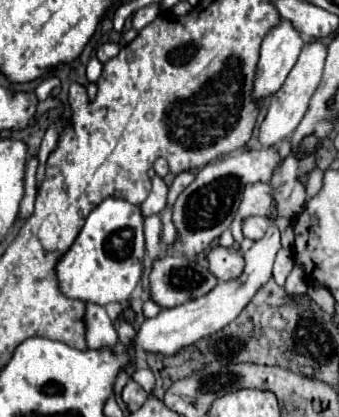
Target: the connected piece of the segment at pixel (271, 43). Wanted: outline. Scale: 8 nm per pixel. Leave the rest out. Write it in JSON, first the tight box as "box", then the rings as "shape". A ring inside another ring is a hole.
{"box":[255,19,305,101],"shape":[[[285,19],[265,35],[261,45],[261,59],[255,73],[255,101],[263,101],[283,85],[289,71],[297,63],[303,45],[305,41],[301,33],[293,27],[291,21]]]}

